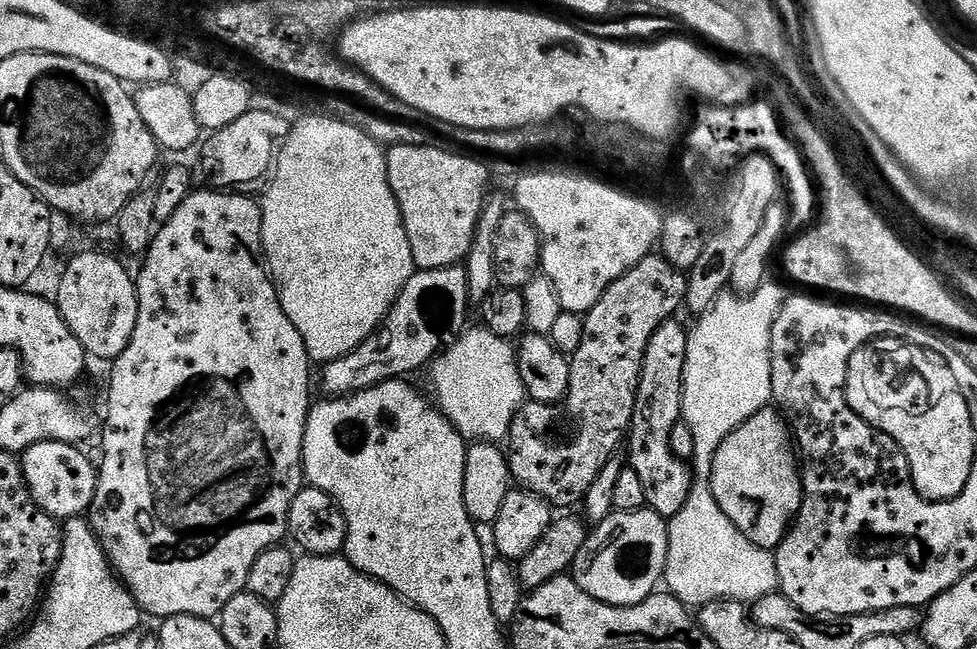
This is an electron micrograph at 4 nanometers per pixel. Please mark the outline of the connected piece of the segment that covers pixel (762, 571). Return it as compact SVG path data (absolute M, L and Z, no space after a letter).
M708 482L693 483L681 512L668 520L668 557L663 583L667 591L689 606L703 606L711 600L755 602L780 586L775 555L769 549L754 546L722 514Z

